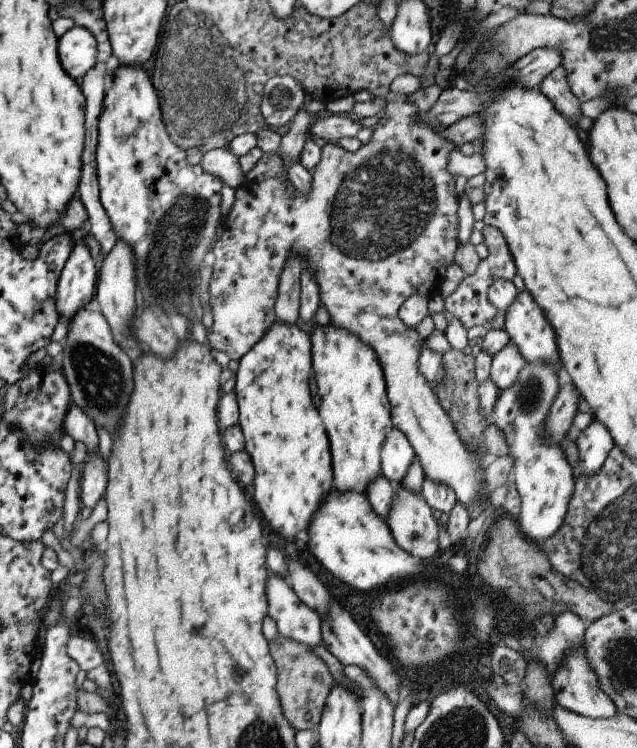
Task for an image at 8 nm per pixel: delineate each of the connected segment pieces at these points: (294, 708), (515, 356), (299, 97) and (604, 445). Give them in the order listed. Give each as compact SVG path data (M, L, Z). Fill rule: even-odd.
M277 634L268 644L277 668L276 688L286 720L296 731L316 731L326 699L336 683L325 660L322 660L310 647L282 634Z
M506 344L496 356L492 357L489 378L494 380L499 391L506 390L516 382L520 370L525 364L525 358L520 354L520 350L514 344Z
M290 75L272 77L265 84L260 106L267 127L284 126L291 121L298 114L305 96L296 78Z
M595 419L581 430L575 443L580 453L578 464L582 476L594 476L602 468L608 453L615 445L606 426L602 422L596 422Z

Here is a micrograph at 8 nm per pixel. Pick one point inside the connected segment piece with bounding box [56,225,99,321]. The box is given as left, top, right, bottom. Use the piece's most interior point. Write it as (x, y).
(76, 288)

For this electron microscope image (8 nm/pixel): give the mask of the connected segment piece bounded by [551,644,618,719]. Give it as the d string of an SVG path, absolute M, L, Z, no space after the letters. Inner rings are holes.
M584 644L576 650L572 650L564 658L562 666L558 666L558 670L551 673L551 685L554 689L555 701L569 711L591 719L609 719L618 713L612 699L598 686L596 673L590 668L590 662L586 658Z

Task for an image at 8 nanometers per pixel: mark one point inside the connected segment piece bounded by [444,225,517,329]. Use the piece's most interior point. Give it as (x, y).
(469, 304)

